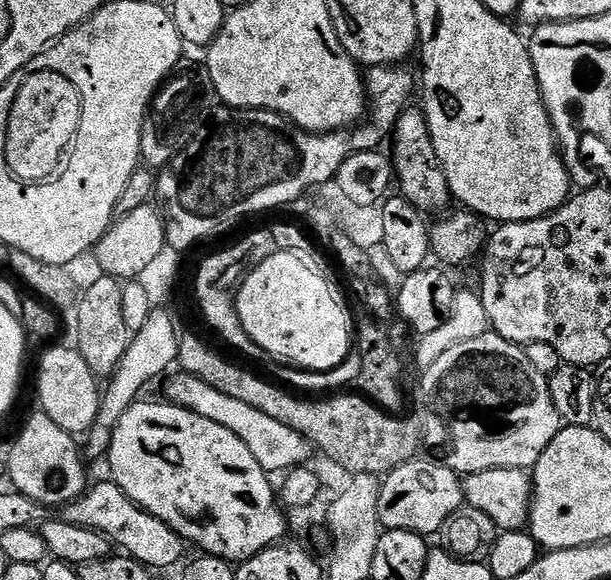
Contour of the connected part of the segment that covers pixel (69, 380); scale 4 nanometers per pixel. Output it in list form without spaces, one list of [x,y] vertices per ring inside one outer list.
[[[51,346],[49,349],[51,351],[46,351],[42,355],[42,360],[38,363],[38,403],[40,406],[41,414],[47,415],[52,421],[56,421],[56,425],[60,425],[60,429],[64,429],[67,433],[75,437],[82,437],[87,434],[90,430],[90,426],[96,421],[96,413],[100,409],[102,404],[103,392],[100,390],[100,379],[92,373],[92,369],[88,369],[88,361],[84,361],[82,354],[75,349],[73,346],[70,347],[54,347]]]

